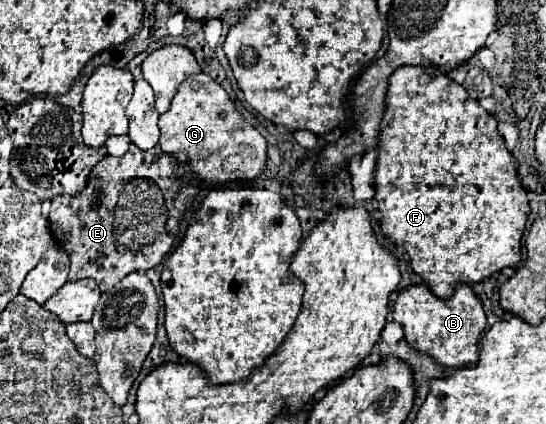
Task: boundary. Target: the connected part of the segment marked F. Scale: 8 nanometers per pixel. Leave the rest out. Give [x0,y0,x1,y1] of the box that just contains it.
[375,66,529,298]

